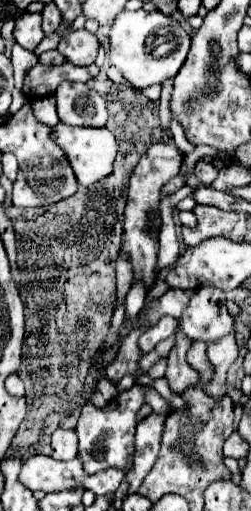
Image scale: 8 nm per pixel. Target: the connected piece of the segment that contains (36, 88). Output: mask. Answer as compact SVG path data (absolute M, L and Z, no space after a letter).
M37 63L25 73L23 93L27 97L47 97L53 95L61 81L89 81L91 75L85 67L75 67L73 63L63 63L57 67Z

